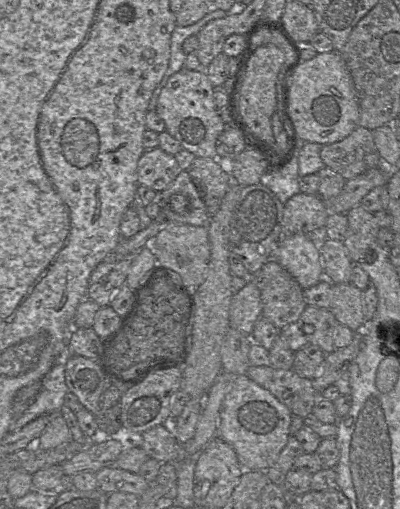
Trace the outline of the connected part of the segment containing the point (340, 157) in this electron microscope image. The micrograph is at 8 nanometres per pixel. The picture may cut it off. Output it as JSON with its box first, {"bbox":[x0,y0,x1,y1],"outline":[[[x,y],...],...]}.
{"bbox":[320,127,383,180],"outline":[[[356,127],[341,141],[322,145],[320,157],[326,167],[340,174],[345,180],[383,165],[372,131],[364,127]]]}

